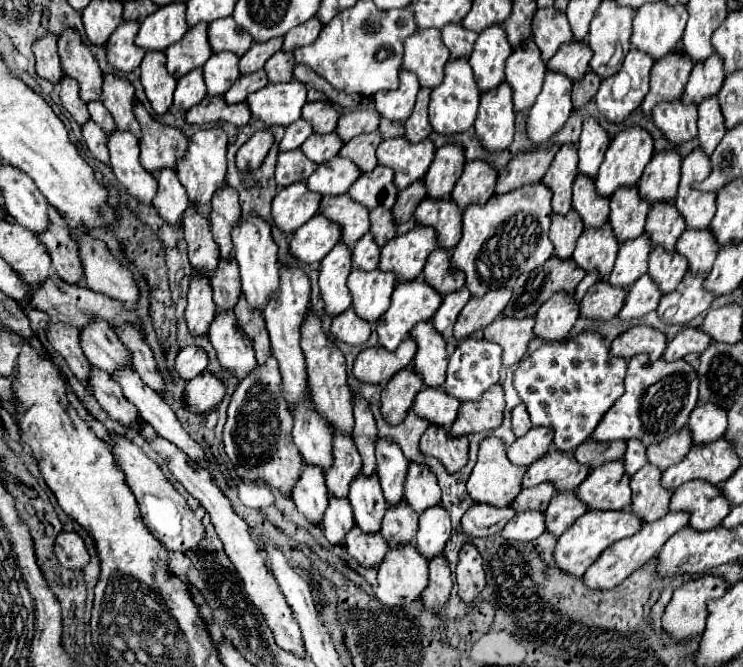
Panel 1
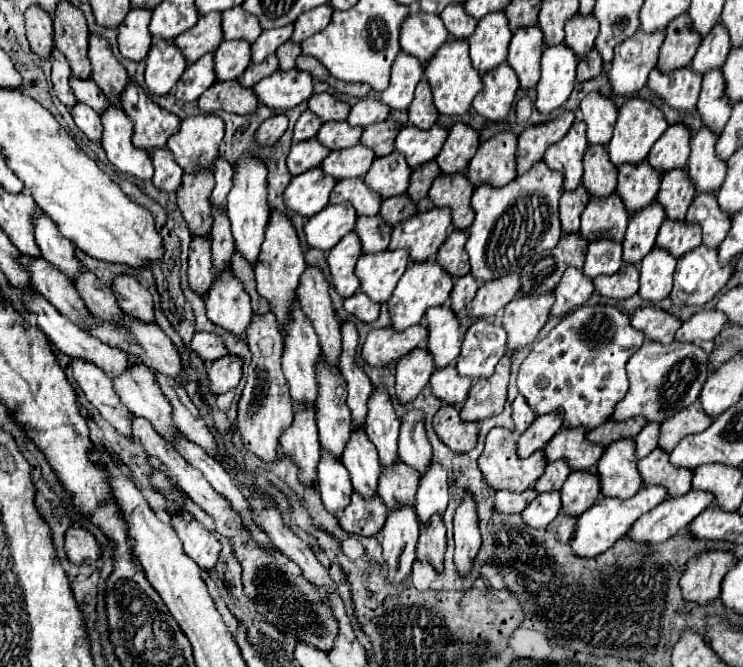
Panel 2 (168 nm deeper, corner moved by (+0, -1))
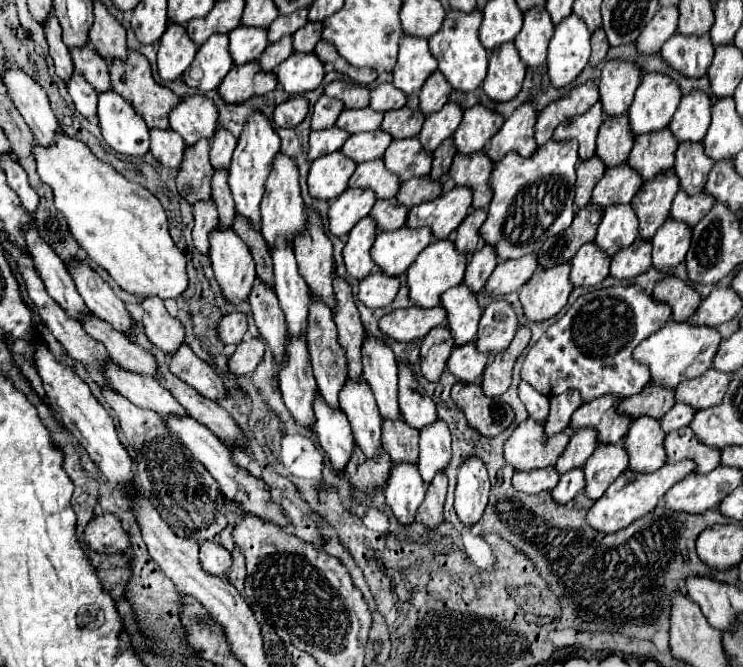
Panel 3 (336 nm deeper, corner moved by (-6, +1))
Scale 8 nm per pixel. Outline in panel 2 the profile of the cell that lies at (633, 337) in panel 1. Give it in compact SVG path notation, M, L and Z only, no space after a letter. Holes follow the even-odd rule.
M646 306L646 308L640 308L634 312L630 324L632 324L632 328L640 330L646 336L646 340L650 340L650 342L672 344L674 334L682 322L660 308Z

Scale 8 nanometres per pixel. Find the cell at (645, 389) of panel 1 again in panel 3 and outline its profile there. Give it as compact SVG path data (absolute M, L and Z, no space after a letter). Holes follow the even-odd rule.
M668 320L658 332L654 332L642 344L636 346L634 358L640 364L646 364L650 368L650 376L652 376L654 384L664 384L666 388L676 388L680 382L696 378L712 366L720 340L722 340L722 336L718 334L716 328L696 326L696 324L690 324L688 320L686 322Z

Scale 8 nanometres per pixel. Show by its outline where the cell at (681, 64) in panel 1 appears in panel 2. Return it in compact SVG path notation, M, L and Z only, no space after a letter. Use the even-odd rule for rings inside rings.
M682 14L682 18L676 18L670 22L666 30L666 40L660 48L660 58L658 58L658 70L662 74L684 68L692 62L702 38L692 30L690 18Z

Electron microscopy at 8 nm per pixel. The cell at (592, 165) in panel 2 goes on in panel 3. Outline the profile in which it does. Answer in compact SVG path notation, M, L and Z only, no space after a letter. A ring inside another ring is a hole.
M608 116L598 132L596 154L598 158L602 158L602 162L608 168L618 166L624 160L628 160L632 144L634 144L634 136L630 136L628 116L614 116L614 120L610 120Z

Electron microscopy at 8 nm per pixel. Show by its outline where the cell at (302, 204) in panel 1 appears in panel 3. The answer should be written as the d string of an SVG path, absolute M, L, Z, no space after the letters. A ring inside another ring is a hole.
M340 150L314 160L308 174L310 196L324 200L340 196L348 188L348 180L354 174L354 168L354 160L342 156Z

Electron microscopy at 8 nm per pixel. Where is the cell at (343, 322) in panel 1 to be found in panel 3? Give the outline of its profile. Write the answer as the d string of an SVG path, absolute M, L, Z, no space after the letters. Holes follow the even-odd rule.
M374 268L362 282L360 282L360 294L358 298L368 308L384 308L388 306L400 288L398 276L382 276L380 268Z

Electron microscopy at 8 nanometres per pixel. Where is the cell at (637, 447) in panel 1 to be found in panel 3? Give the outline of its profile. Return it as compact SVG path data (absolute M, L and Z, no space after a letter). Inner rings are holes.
M682 402L674 404L674 408L670 412L666 412L666 416L662 416L664 432L672 432L672 430L678 430L682 426L688 426L696 412L698 410L690 408L690 404L682 404Z

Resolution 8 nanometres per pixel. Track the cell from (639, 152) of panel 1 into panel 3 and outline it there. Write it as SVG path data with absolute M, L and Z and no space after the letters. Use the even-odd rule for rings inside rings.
M660 72L644 74L628 110L634 136L666 128L680 104L680 98L680 86L670 76Z

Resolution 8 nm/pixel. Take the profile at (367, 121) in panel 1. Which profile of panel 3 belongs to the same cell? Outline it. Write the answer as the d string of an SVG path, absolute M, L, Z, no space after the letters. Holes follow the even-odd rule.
M378 84L370 92L370 96L372 96L370 108L374 108L376 112L402 108L406 104L406 94L402 90L398 90L398 88L394 88L394 84Z

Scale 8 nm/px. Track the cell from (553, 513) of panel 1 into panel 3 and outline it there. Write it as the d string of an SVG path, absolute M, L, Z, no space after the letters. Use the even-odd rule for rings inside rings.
M598 444L594 454L584 464L586 496L598 500L606 488L626 470L626 448L622 444Z

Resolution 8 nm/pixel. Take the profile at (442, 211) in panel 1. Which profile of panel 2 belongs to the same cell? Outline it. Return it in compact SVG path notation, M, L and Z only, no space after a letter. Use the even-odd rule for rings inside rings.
M464 174L438 176L428 192L428 198L432 206L448 208L452 212L454 230L468 230L474 220L474 212L470 208L472 186Z

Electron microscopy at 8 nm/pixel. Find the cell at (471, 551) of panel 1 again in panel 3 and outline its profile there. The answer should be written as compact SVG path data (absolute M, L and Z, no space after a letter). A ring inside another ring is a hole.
M468 456L458 468L458 486L454 508L464 524L474 524L488 504L490 480L486 466L478 456Z

